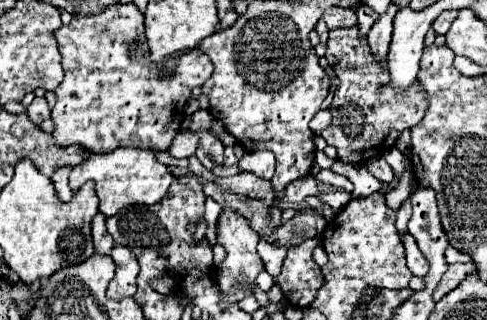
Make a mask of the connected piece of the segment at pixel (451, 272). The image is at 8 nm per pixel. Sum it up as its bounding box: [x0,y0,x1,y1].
[434,263,470,301]

